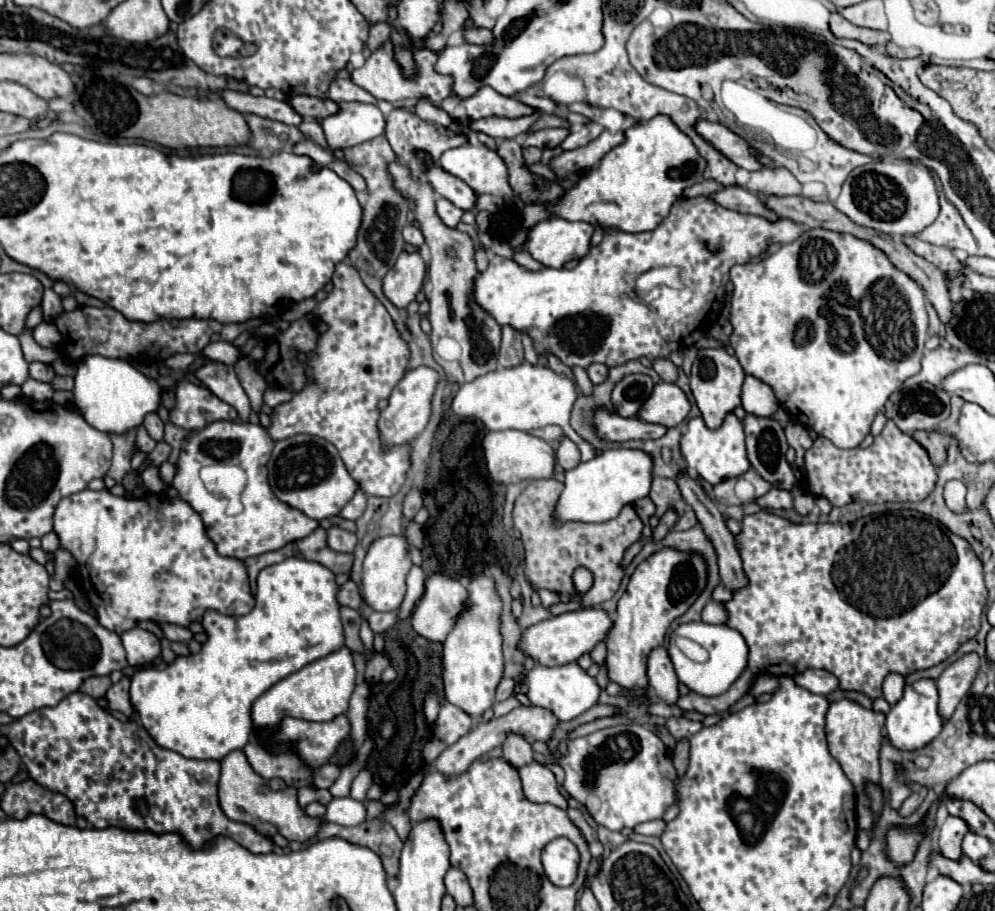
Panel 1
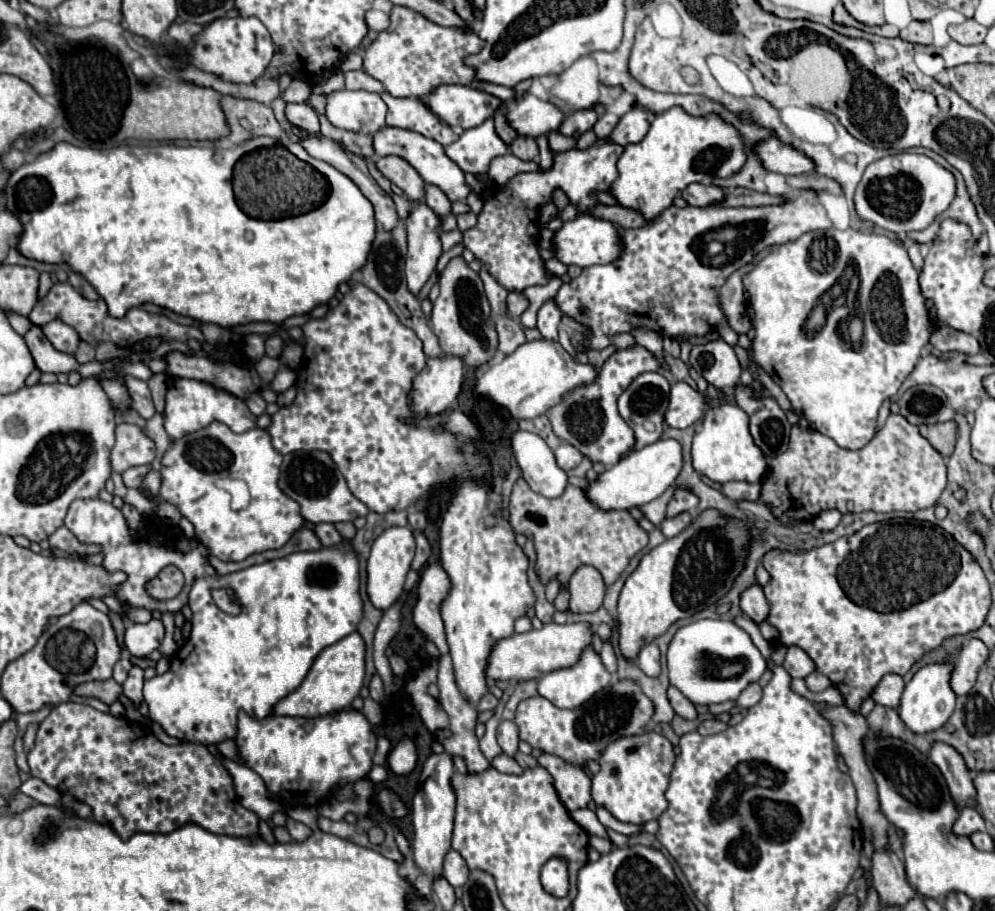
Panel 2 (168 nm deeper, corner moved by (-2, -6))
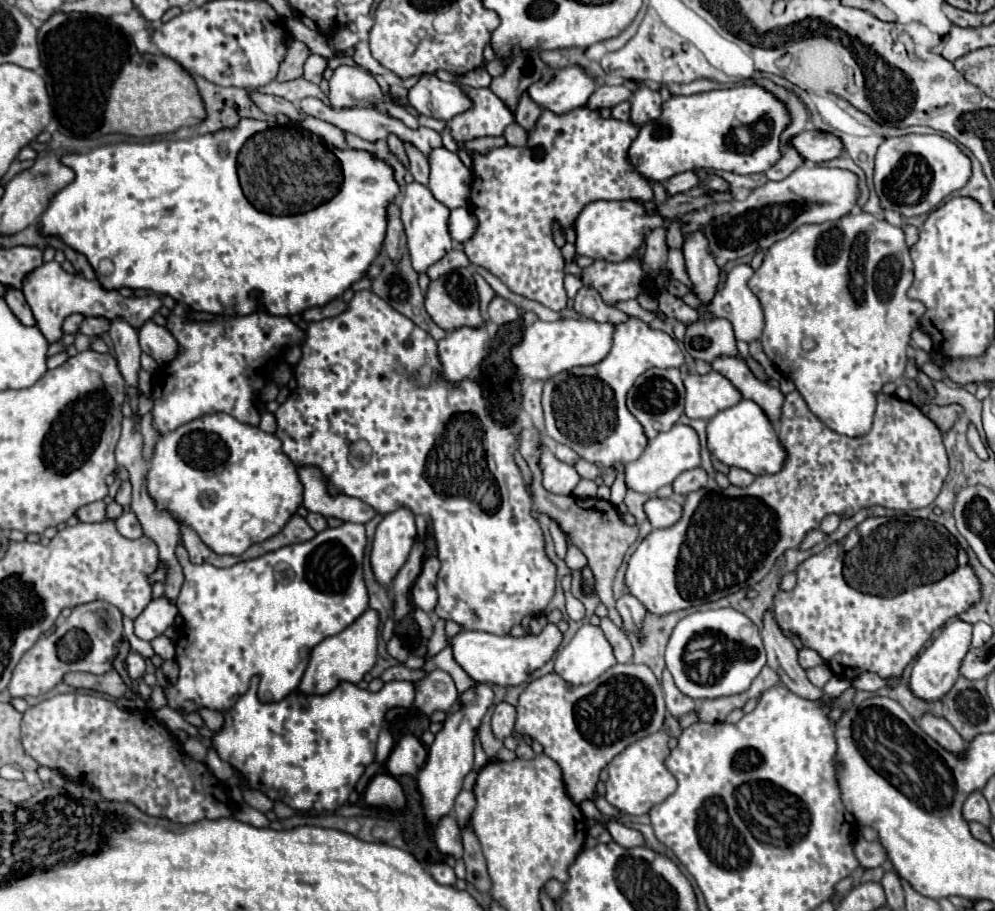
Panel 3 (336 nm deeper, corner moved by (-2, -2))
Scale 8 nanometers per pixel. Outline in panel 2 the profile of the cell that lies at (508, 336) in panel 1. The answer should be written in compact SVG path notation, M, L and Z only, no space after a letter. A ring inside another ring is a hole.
M503 315L497 319L497 333L499 333L499 351L503 355L511 355L519 345L525 343L525 333L519 321Z

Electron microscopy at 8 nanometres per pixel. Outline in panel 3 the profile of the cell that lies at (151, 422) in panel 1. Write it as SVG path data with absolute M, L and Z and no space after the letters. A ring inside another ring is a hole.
M113 319L109 337L113 339L115 357L119 361L119 369L121 369L121 375L125 377L125 383L137 387L137 373L141 369L139 365L141 347L137 341L137 329L131 327L125 319Z

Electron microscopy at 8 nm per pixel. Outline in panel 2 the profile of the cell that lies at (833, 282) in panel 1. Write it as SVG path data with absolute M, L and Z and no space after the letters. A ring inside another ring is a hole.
M825 229L825 231L817 231L817 233L805 233L797 241L791 241L789 245L775 247L763 261L759 261L755 265L755 269L751 273L743 275L743 285L745 285L745 291L749 293L749 303L751 303L749 317L751 317L753 333L755 333L751 347L747 349L749 359L757 367L761 367L783 389L783 393L789 397L789 401L793 405L793 411L799 417L805 417L807 421L811 421L819 433L831 437L843 449L855 451L855 449L865 447L875 435L877 413L879 413L883 401L891 399L899 391L901 383L917 367L917 363L921 359L921 349L929 343L929 333L927 333L929 317L927 317L921 287L919 287L919 273L913 269L907 251L885 235L875 235L875 233L865 235L855 229L845 229L845 231Z

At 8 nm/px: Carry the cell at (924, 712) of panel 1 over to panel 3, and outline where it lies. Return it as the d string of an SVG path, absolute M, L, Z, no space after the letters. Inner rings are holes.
M951 617L941 627L941 635L923 651L923 655L913 665L909 687L913 689L913 693L917 697L921 697L925 701L937 701L953 687L953 683L959 677L957 669L961 667L961 661L963 661L965 653L971 647L971 631L973 631L973 625L963 621L963 619L959 619L959 617Z

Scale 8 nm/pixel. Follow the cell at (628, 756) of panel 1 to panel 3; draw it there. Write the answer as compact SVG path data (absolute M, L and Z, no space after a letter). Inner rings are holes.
M665 731L653 733L629 745L629 749L619 753L607 765L609 779L605 783L605 789L607 789L605 799L611 805L615 805L619 811L629 815L643 815L643 813L649 813L649 809L655 803L661 803L665 797L669 797L669 793L673 793L673 789L677 787L677 781L665 767L665 757L669 755L667 741L669 741L669 735Z

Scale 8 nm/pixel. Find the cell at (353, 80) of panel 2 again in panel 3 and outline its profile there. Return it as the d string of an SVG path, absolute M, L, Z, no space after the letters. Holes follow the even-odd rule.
M357 43L357 45L355 45L353 61L355 61L359 67L363 67L365 71L369 71L369 73L379 73L379 75L385 73L385 67L383 67L377 59L373 59L367 43Z

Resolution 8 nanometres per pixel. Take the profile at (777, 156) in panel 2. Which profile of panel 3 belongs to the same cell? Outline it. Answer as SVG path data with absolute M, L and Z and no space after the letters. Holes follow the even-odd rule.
M819 129L803 131L791 143L807 161L813 161L813 163L823 163L823 161L841 157L845 153L841 137Z

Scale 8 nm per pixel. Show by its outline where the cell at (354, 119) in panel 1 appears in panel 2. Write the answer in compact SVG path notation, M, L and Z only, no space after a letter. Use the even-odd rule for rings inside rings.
M347 89L327 95L327 119L337 129L375 135L385 127L387 107L377 93L349 93Z

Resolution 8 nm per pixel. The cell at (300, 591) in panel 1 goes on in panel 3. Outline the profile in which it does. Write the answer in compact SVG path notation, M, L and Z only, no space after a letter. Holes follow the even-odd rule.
M343 523L317 533L311 541L287 545L227 569L209 563L193 565L185 547L179 545L175 555L185 573L185 583L177 597L179 615L183 619L183 643L181 639L177 641L175 653L175 661L181 669L179 681L165 691L169 707L181 707L183 711L197 711L199 707L225 711L237 697L247 693L253 675L261 677L261 701L281 701L285 693L297 689L307 669L311 649L325 637L337 635L341 629L349 627L369 607L363 581L365 545L365 527L361 523Z

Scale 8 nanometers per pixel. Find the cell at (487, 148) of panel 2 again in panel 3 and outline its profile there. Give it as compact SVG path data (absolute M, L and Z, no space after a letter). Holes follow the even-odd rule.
M457 79L453 83L459 85L473 103L471 109L455 115L449 121L455 141L463 143L475 137L503 135L505 127L515 121L513 111L491 89L475 89L475 87L463 85Z

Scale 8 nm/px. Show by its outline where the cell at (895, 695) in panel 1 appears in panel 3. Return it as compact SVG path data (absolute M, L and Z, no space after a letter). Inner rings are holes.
M865 671L853 679L855 689L863 689L863 691L871 691L871 693L885 687L885 685L891 685L891 681L885 681L885 679L877 677L875 673L869 673L869 671Z

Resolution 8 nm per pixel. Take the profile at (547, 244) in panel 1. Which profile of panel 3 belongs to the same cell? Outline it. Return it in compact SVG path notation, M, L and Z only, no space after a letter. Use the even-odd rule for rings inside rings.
M595 201L589 203L575 221L577 231L577 255L587 255L591 259L603 259L611 263L621 263L627 259L643 259L645 241L649 233L659 227L663 219L645 211L639 201Z

